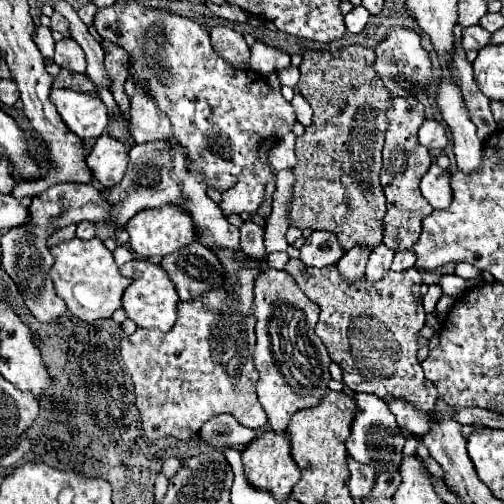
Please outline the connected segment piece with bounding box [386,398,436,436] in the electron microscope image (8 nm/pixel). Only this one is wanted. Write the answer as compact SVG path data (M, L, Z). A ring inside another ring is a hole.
M388 398L386 400L390 412L396 416L398 426L410 434L418 434L424 436L428 434L432 420L436 420L434 410L430 414L424 414L422 410L416 410L416 406L412 406L412 402L404 402L402 398Z

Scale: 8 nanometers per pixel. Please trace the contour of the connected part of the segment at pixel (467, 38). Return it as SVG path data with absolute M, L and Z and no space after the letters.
M470 26L464 28L464 36L462 36L462 46L464 50L480 50L490 42L490 32L486 32L482 26Z

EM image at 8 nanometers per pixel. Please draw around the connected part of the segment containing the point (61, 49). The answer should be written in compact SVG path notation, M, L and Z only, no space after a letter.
M62 38L60 42L56 42L56 52L52 58L60 68L72 70L72 72L82 72L86 68L84 62L84 50L80 48L80 44L72 38Z

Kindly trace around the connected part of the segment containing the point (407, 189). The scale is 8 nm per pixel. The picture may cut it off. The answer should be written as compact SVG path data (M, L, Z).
M394 98L388 104L388 130L386 130L386 142L382 150L382 172L380 182L384 188L384 194L388 198L388 212L384 218L384 244L392 250L408 250L416 244L416 238L422 230L422 220L432 214L432 206L424 202L424 196L420 194L420 178L430 170L432 158L430 150L420 146L416 134L418 126L426 120L424 104L416 98Z

